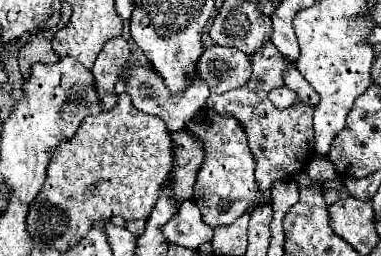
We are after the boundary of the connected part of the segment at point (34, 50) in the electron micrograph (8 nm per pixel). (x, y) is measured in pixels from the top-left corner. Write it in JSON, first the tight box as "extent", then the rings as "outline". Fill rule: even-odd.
{"extent":[17,33,59,77],"outline":[[[37,33],[31,37],[29,45],[25,45],[19,51],[17,61],[19,61],[19,67],[23,69],[25,77],[31,71],[31,63],[39,63],[39,61],[41,63],[55,63],[59,59],[59,55],[51,47],[51,37],[53,37],[53,33]]]}

